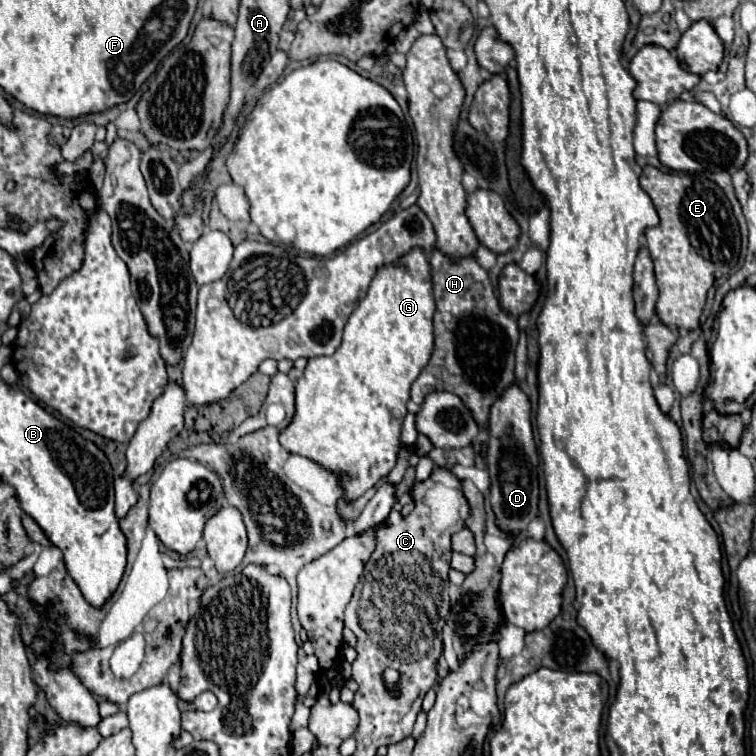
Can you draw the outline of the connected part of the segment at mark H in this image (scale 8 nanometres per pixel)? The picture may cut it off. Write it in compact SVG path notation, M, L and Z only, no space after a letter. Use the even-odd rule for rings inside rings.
M434 251L430 259L432 281L434 281L434 297L436 297L436 313L434 313L434 353L428 365L422 369L418 379L412 385L412 401L422 403L422 399L436 391L446 389L462 399L462 403L472 411L472 417L480 427L488 427L488 411L500 395L512 387L514 383L514 351L518 343L518 325L498 303L494 289L490 285L488 273L476 263L474 257L450 261L440 251Z

